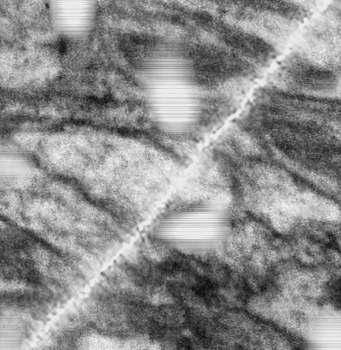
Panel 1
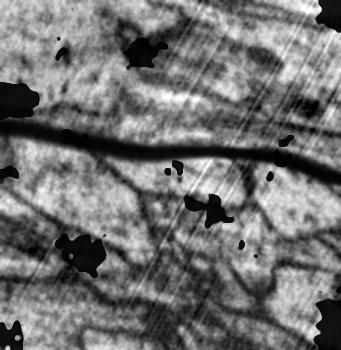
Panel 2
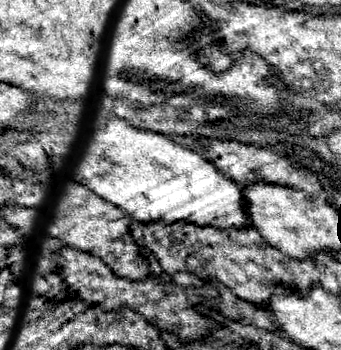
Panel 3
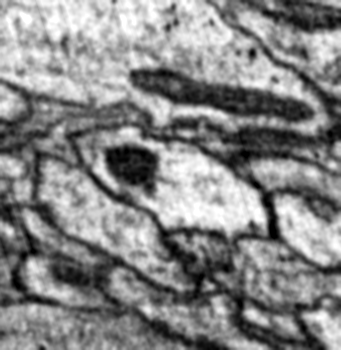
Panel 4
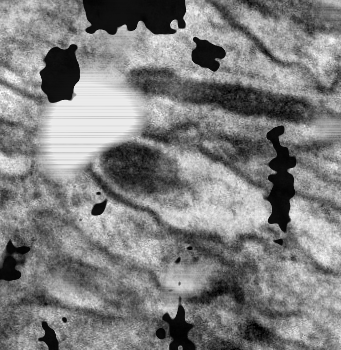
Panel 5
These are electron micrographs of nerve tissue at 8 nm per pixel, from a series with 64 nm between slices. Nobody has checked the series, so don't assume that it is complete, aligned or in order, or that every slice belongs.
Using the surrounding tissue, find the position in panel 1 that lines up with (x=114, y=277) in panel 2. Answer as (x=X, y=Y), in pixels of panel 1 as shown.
(x=116, y=281)

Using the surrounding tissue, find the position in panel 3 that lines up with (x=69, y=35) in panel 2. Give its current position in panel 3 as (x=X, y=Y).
(x=94, y=26)

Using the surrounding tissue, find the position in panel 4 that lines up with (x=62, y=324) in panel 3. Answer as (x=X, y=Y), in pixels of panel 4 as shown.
(x=81, y=329)

